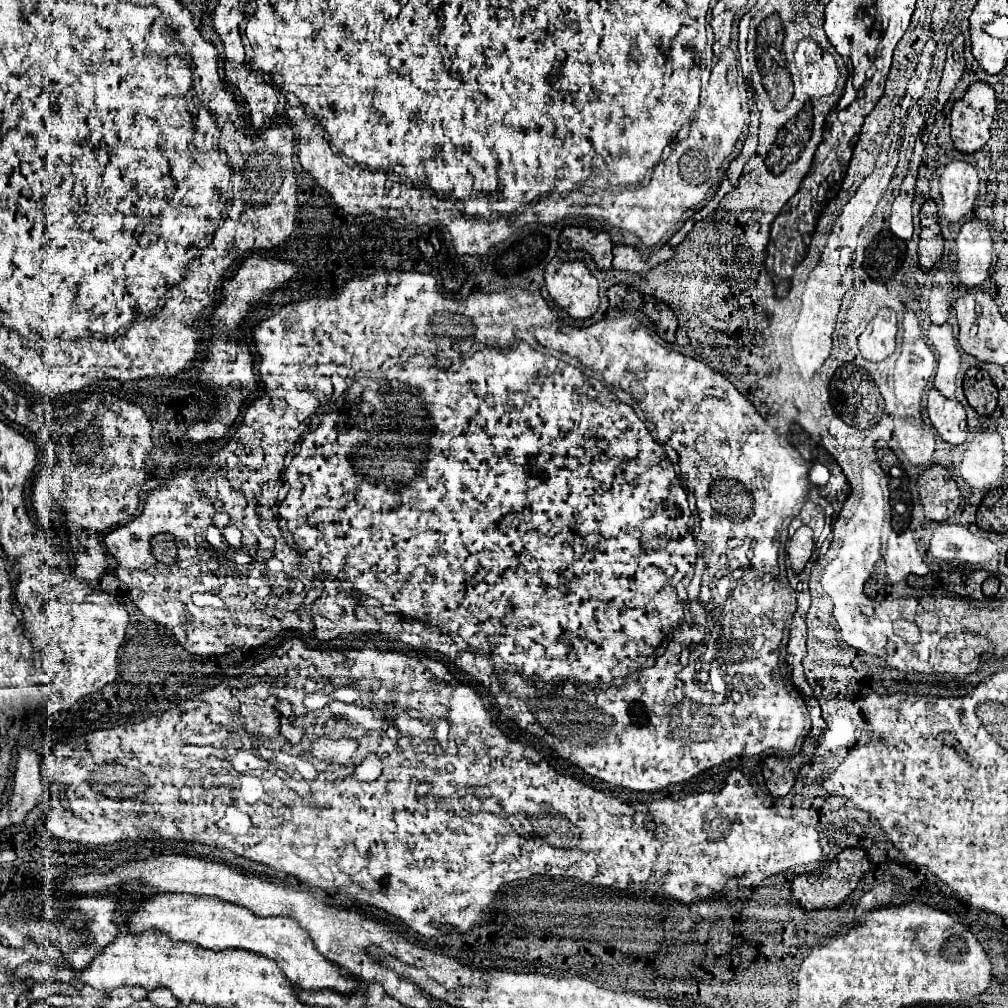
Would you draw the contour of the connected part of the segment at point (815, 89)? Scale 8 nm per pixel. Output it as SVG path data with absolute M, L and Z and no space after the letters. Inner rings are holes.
M802 38L798 42L794 58L806 96L828 96L834 92L838 66L832 56L824 56L824 50L818 46L818 42L814 42L812 38Z

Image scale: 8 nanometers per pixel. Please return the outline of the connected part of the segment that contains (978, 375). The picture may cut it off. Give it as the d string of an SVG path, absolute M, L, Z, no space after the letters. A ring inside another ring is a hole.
M970 368L964 376L964 394L968 404L982 416L990 416L998 404L998 390L990 374L982 368Z

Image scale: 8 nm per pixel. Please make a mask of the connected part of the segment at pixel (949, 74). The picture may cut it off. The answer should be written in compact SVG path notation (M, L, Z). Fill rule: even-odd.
M952 40L946 48L946 62L942 72L942 88L954 88L964 72L964 40Z

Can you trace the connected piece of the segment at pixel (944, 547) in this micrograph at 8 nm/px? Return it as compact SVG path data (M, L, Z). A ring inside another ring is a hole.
M940 524L930 540L930 552L944 562L960 560L980 564L996 556L996 544L988 538L974 536L960 524Z

